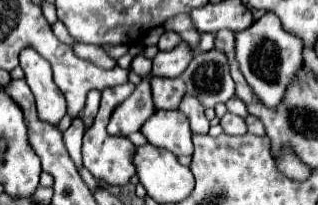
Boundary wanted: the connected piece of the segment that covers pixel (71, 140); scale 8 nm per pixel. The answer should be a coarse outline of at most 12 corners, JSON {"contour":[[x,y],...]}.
{"contour":[[83,119],[71,121],[63,133],[63,143],[81,171]]}

